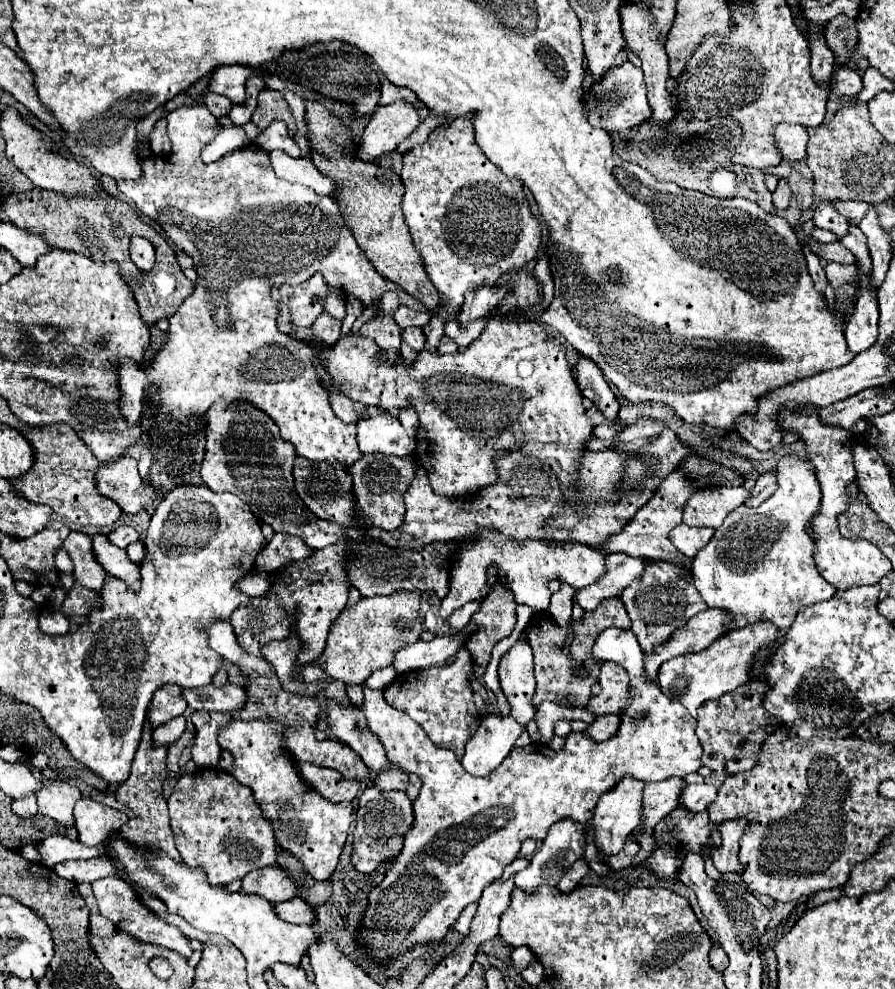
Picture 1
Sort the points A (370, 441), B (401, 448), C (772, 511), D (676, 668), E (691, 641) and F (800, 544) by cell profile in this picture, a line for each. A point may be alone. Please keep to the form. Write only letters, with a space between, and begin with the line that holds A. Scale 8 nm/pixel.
A B
C F
D
E

